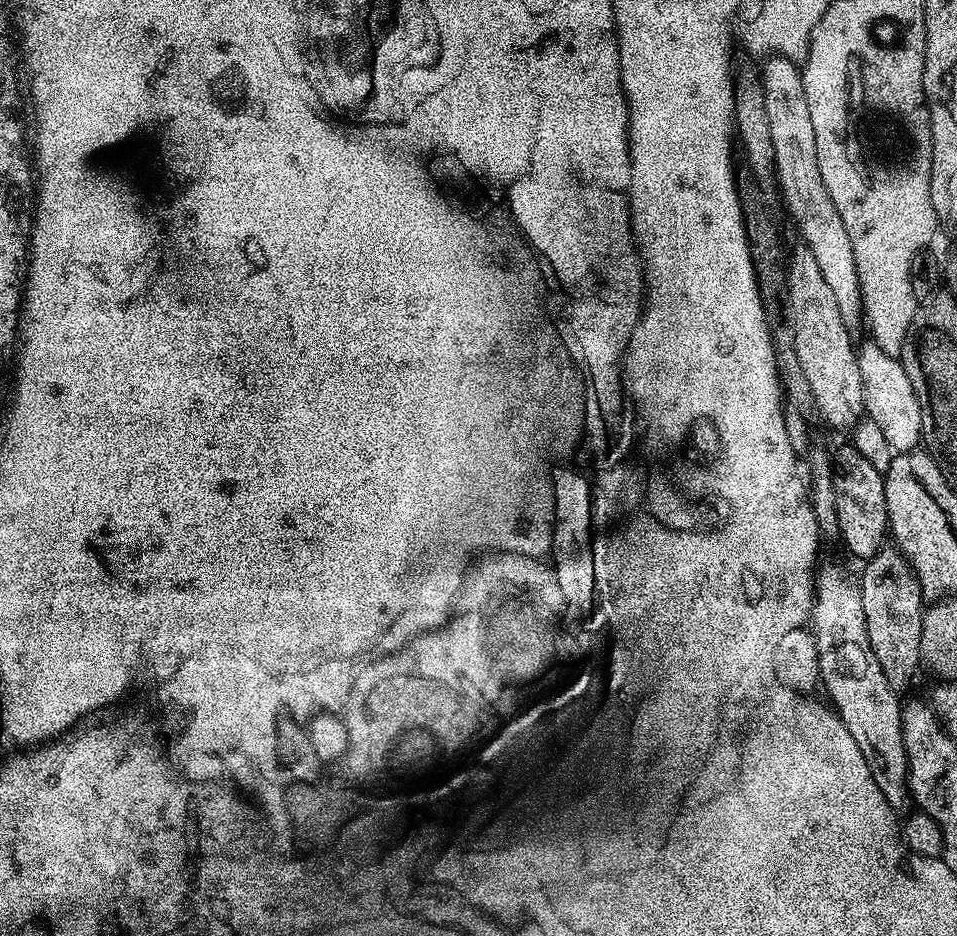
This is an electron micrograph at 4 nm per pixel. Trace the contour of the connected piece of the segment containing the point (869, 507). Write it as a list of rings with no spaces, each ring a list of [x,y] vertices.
[[[853,446],[840,448],[837,452],[835,450],[832,470],[840,539],[843,546],[848,547],[860,562],[867,562],[885,545],[889,535],[883,475]]]

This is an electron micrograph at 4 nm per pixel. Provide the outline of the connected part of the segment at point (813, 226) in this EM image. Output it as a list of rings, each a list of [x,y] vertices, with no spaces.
[[[769,55],[764,62],[764,69],[758,72],[758,79],[760,87],[764,90],[766,118],[770,122],[770,142],[774,142],[775,183],[778,185],[782,208],[788,211],[789,218],[796,223],[796,228],[800,231],[799,239],[808,245],[810,254],[814,254],[814,258],[818,261],[822,278],[826,281],[826,286],[830,286],[830,291],[838,302],[838,314],[844,319],[844,324],[848,329],[856,330],[859,324],[861,327],[864,315],[858,268],[854,266],[854,252],[850,250],[850,238],[846,238],[846,228],[842,226],[842,218],[838,214],[836,204],[830,202],[830,194],[826,194],[826,184],[822,182],[822,172],[818,170],[818,146],[814,142],[814,122],[810,119],[810,106],[806,106],[804,77],[797,63],[785,56]]]

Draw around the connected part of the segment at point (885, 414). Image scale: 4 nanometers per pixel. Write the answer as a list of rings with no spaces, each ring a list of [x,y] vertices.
[[[865,340],[865,344],[861,347],[859,345],[855,351],[858,374],[862,376],[862,398],[866,416],[882,430],[893,453],[913,451],[921,443],[924,430],[922,410],[918,406],[914,386],[910,386],[910,378],[906,378],[906,370],[897,357],[886,354],[875,340]]]

